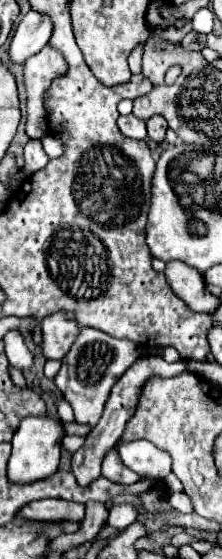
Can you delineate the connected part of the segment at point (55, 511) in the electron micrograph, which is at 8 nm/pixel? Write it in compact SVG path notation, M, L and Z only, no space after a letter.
M41 499L31 501L19 511L23 519L39 519L39 521L75 521L83 523L85 519L85 505L61 499Z

